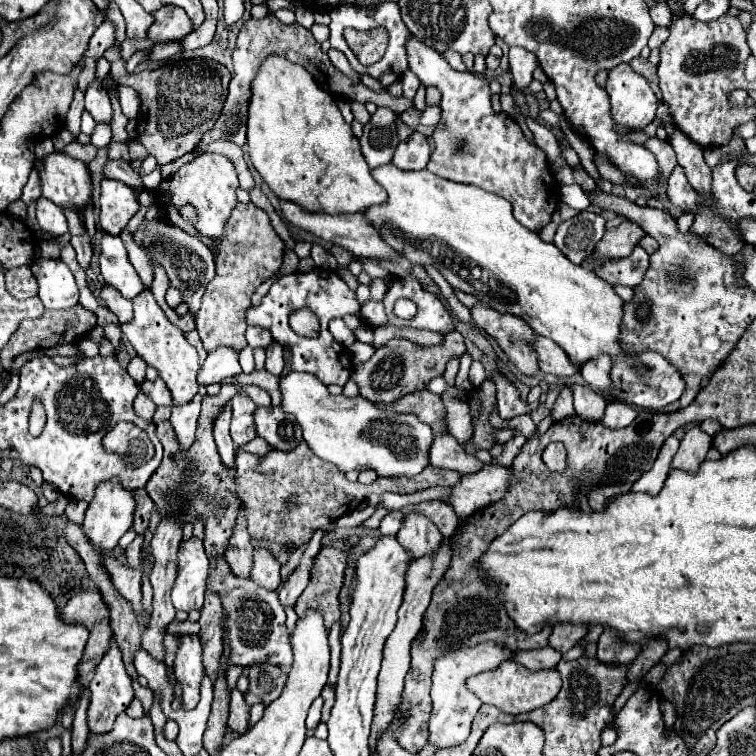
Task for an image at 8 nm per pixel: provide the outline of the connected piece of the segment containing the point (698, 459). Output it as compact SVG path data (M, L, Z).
M698 426L688 430L684 440L680 442L676 456L672 458L670 470L686 470L694 474L698 466L706 460L706 452L710 450L710 446L712 446L712 438L706 432L702 432Z

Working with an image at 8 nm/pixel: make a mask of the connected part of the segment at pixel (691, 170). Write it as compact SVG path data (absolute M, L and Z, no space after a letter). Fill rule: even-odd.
M678 128L670 136L670 144L676 152L678 164L682 166L688 182L694 188L698 188L698 194L702 194L702 198L706 198L706 202L710 202L710 174L712 174L712 170L706 166L706 162L702 158L702 148L698 144L694 144Z

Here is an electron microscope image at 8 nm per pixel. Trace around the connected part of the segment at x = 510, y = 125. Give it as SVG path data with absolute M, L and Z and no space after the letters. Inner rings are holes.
M416 36L408 38L406 56L408 56L408 68L420 78L420 82L428 86L436 86L442 92L442 102L440 102L442 118L432 136L434 152L426 168L444 180L474 184L506 198L514 208L514 218L528 230L540 232L550 222L552 212L558 208L558 202L560 202L560 184L556 182L556 178L552 176L546 164L546 154L536 144L530 144L524 138L520 126L508 114L492 112L492 102L490 102L492 94L490 94L486 78L480 78L478 74L470 74L470 72L452 70L448 62L434 48L428 48Z

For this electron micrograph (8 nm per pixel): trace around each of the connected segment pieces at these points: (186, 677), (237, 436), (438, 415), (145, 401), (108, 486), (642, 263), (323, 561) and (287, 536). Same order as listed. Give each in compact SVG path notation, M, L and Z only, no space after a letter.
M180 636L180 648L174 660L174 672L182 682L182 705L184 710L192 710L200 700L200 685L204 666L200 662L202 646L198 636Z
M244 414L244 416L232 418L230 436L232 436L236 446L242 446L242 444L250 442L256 436L254 434L254 418L252 418L252 414Z
M422 390L418 394L406 394L406 398L400 398L394 404L388 404L384 408L398 410L398 412L412 412L426 422L434 434L446 434L446 410L438 394L430 394L428 390Z
M138 392L136 400L134 400L134 412L136 412L140 418L144 418L144 420L148 420L148 422L152 422L154 410L156 410L154 402L150 402L150 398L146 398L146 394Z
M110 478L106 482L100 482L94 490L94 498L88 504L88 510L84 514L84 524L82 530L88 536L88 540L102 548L102 550L112 550L120 536L124 536L124 532L132 526L132 516L134 516L134 508L136 508L136 500L134 494L130 490L126 490L118 478Z
M636 246L632 256L622 258L622 260L592 262L588 258L588 262L594 268L596 276L600 276L602 280L606 280L610 284L624 284L630 288L636 288L642 282L644 272L648 270L648 254L642 246Z
M322 546L314 566L310 584L296 600L296 614L302 616L306 608L318 608L322 612L326 628L330 628L340 618L340 600L338 594L344 584L344 568L348 564L348 554L334 548L334 546Z
M306 442L294 448L290 454L272 450L264 456L236 452L236 492L246 502L248 530L252 538L266 538L276 544L292 544L294 548L308 544L314 530L338 520L340 516L358 508L358 504L370 494L400 492L412 494L432 486L454 486L460 482L460 474L452 470L442 470L428 466L422 474L414 478L378 478L376 482L364 486L360 482L348 482L344 472L340 472L330 462L318 458Z

